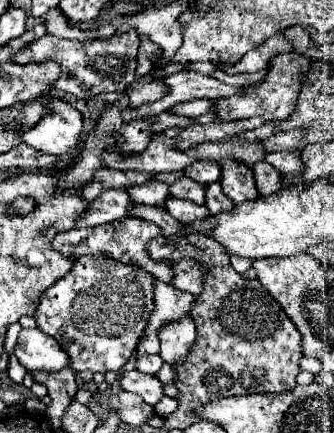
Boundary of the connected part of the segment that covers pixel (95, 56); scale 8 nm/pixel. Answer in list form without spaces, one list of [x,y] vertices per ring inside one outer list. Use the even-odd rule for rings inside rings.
[[[134,30],[126,34],[114,34],[112,38],[98,38],[98,40],[64,40],[54,38],[50,34],[42,36],[40,40],[32,42],[30,46],[22,48],[16,56],[16,64],[32,64],[32,62],[58,62],[62,68],[60,78],[54,82],[54,88],[64,90],[76,98],[94,98],[98,94],[108,92],[122,92],[128,84],[136,80],[136,54],[138,54],[140,38]]]

